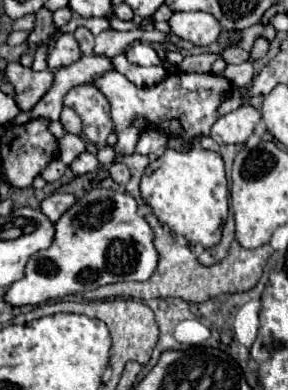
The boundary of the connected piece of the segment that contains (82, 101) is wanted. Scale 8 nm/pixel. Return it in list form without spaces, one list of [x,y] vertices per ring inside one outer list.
[[[77,86],[65,96],[65,106],[73,108],[81,116],[83,136],[103,148],[107,144],[107,136],[113,132],[109,100],[93,86]]]

